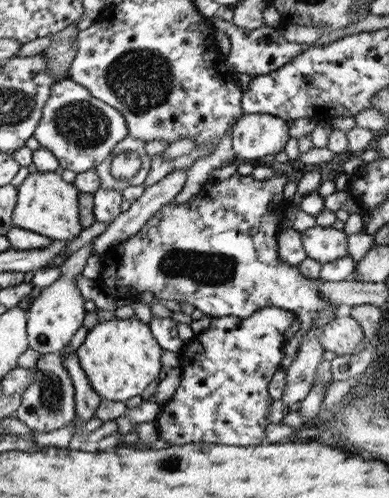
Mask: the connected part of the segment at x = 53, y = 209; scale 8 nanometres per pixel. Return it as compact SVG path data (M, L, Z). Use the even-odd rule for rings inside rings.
M59 172L29 173L16 188L11 224L52 241L74 240L81 231L78 219L78 194L72 183L61 179Z

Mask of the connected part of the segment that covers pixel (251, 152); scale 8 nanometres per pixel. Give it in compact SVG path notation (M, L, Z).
M246 114L241 115L231 128L231 144L234 157L241 162L259 160L263 156L277 154L284 150L285 142L290 138L287 135L287 123L270 114Z

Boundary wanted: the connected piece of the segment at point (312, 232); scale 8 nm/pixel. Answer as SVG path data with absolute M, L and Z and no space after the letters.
M312 226L299 234L306 257L321 264L333 262L349 254L346 234L333 227Z

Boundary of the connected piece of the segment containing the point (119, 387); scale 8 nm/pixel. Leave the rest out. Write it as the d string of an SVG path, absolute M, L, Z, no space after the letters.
M115 318L101 320L88 330L76 349L76 357L89 386L92 386L99 398L103 401L124 402L131 396L140 395L145 386L156 378L161 365L161 351L147 324L136 318Z

